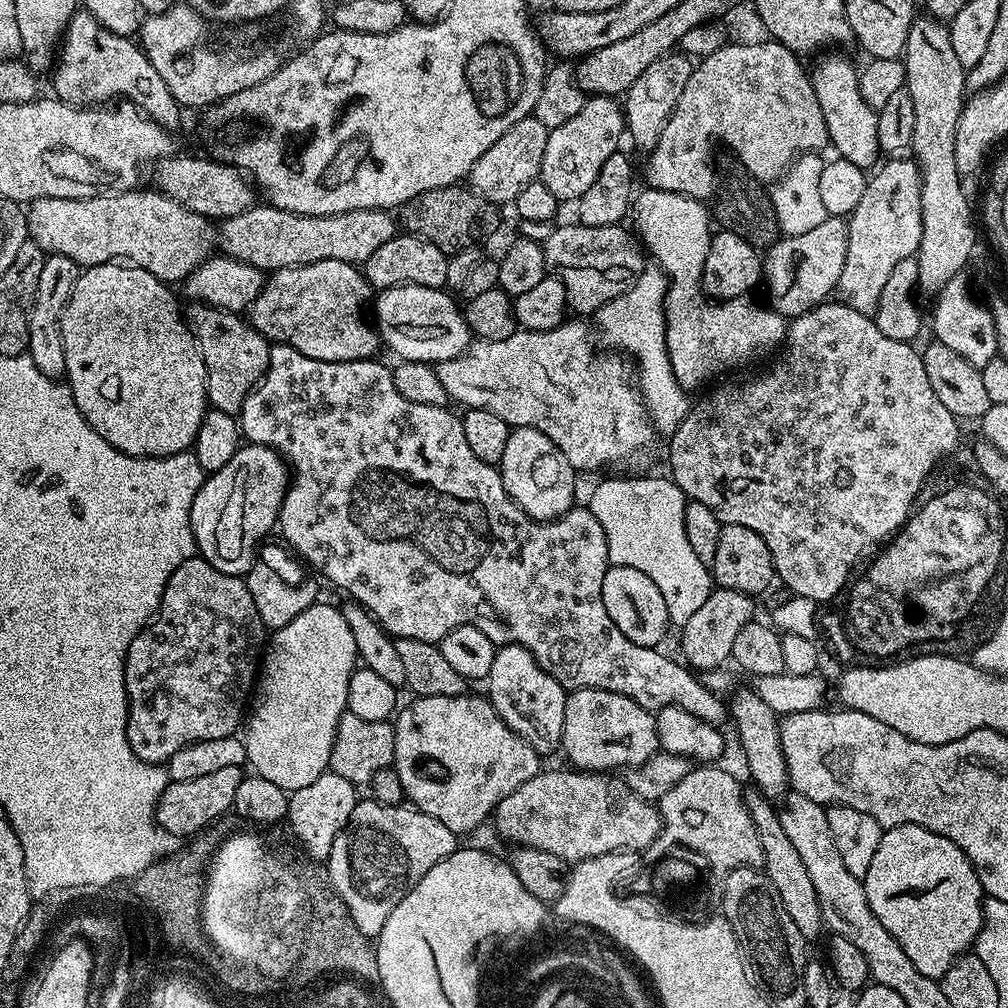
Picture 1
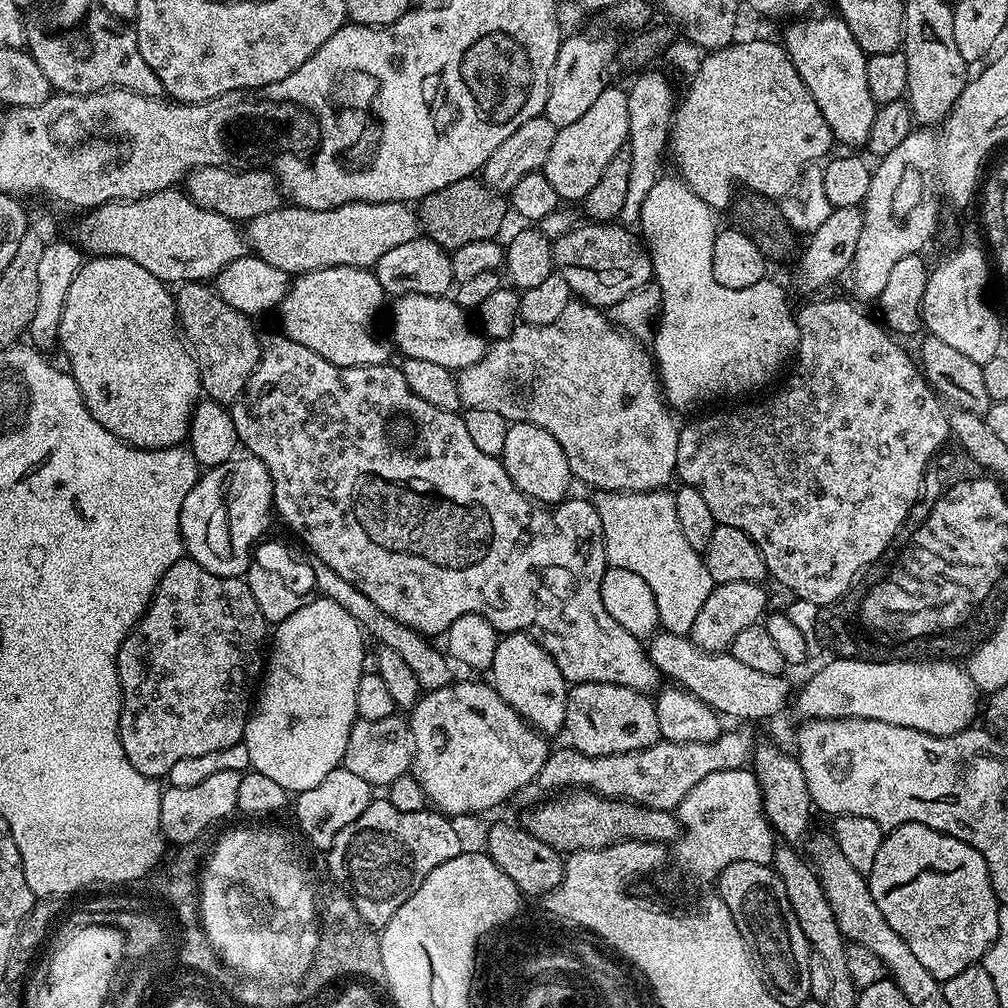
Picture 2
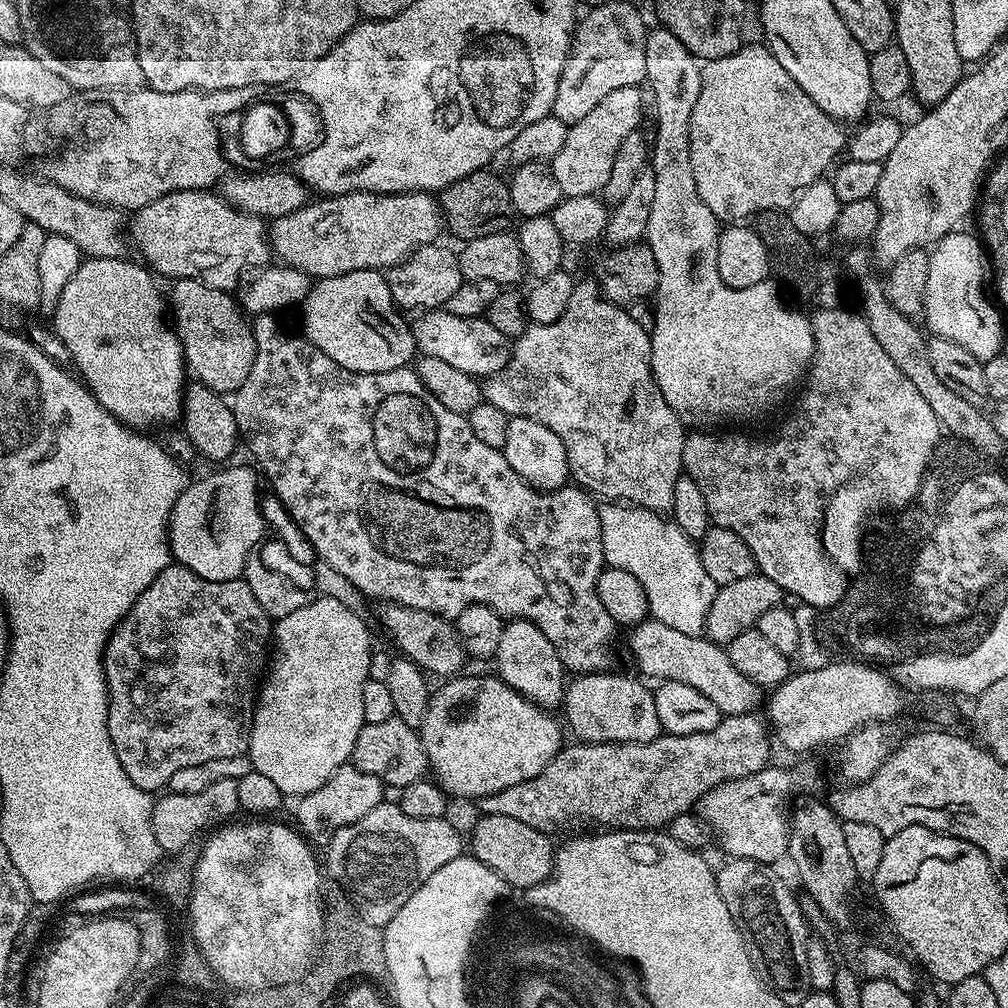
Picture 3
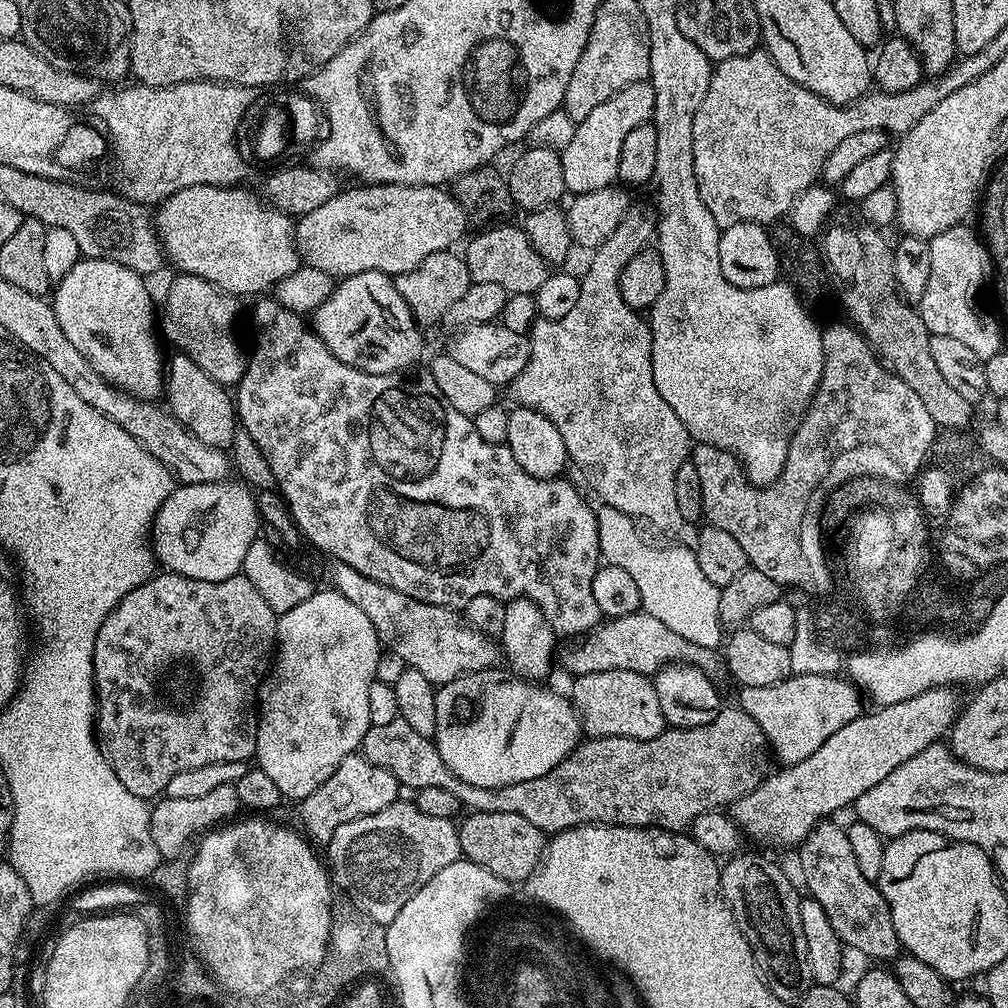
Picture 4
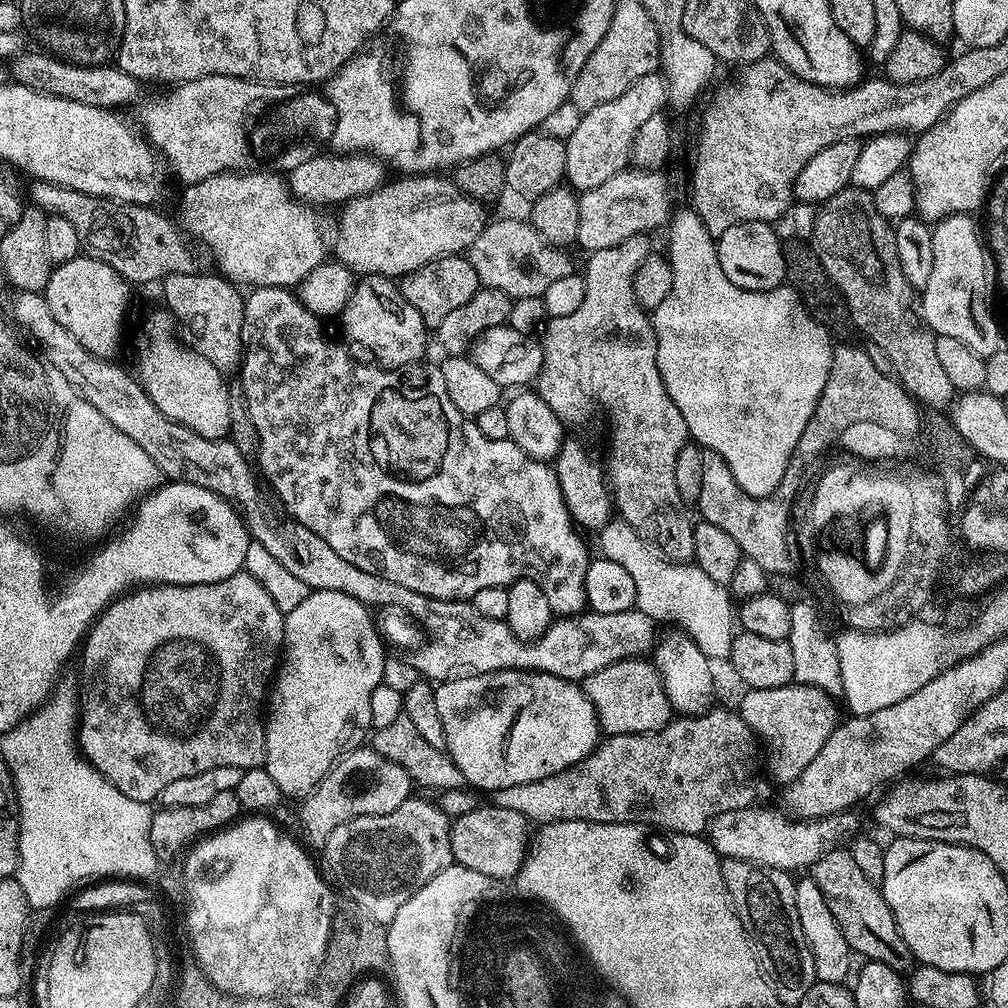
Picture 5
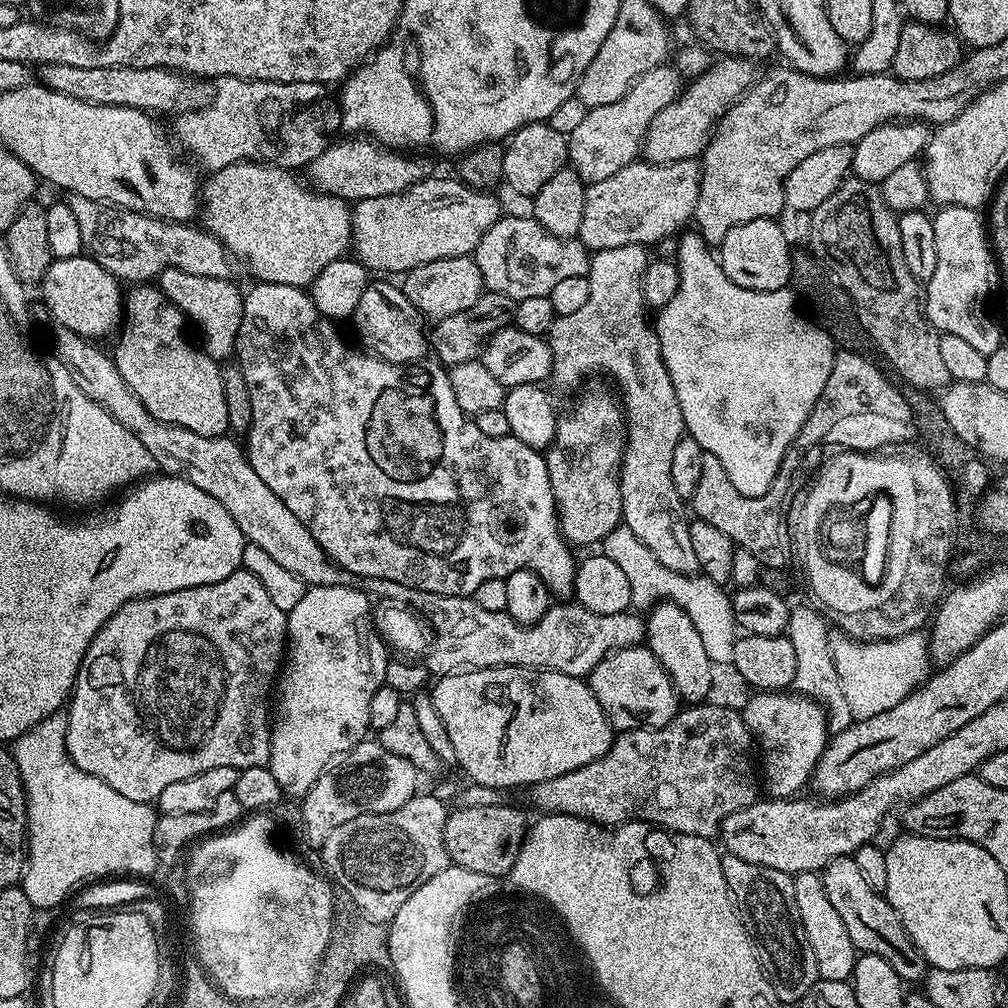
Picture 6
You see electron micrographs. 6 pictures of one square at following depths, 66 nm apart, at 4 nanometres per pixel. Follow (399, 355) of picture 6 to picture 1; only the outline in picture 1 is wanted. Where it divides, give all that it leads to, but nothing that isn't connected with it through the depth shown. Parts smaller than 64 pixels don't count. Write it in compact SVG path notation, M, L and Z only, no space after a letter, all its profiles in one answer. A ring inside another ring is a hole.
M337 260L310 262L275 269L265 279L264 289L260 291L258 298L254 298L252 307L247 309L246 319L254 330L262 333L272 344L294 346L294 350L306 354L306 358L318 358L322 362L366 360L375 357L376 351L382 348L377 329L371 323L368 325L360 313L367 300L369 303L370 285L357 265Z

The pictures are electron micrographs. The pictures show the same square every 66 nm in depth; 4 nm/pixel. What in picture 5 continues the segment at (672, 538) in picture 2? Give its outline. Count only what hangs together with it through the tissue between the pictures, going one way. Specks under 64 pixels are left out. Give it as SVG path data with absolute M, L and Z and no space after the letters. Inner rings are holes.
M609 519L608 523L599 529L598 536L600 536L599 555L610 562L618 562L618 566L623 566L630 573L630 578L634 578L636 608L639 612L661 625L672 624L668 626L675 626L684 632L696 643L698 650L702 650L702 654L706 654L713 662L727 661L731 657L732 639L736 637L738 624L734 619L734 600L725 585L714 582L714 578L706 578L706 574L702 574L702 570L695 562L677 562L665 558L659 551L649 547L640 533L622 519Z

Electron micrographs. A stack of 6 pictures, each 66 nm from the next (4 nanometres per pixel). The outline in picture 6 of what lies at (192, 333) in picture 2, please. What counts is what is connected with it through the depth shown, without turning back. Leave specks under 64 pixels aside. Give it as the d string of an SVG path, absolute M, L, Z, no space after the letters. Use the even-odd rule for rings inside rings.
M173 268L162 270L162 274L158 277L160 291L179 312L184 313L191 327L193 324L200 331L199 343L205 354L217 362L224 362L232 351L237 351L240 339L244 292L236 289L234 285L232 280L201 278L198 274L186 274L186 270Z

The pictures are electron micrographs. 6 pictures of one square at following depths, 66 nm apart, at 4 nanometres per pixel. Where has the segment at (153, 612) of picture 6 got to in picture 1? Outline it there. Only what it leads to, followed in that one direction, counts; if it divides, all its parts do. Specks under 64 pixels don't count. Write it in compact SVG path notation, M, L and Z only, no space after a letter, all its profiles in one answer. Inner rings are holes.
M199 554L183 560L178 566L178 570L174 570L174 574L162 594L159 612L156 613L148 627L137 634L134 642L130 642L130 650L124 659L124 681L128 694L128 741L136 757L139 760L146 760L150 764L163 765L174 753L182 750L182 746L192 744L196 740L224 738L233 735L245 719L246 705L249 703L250 693L258 680L258 665L261 663L262 649L265 644L266 629L258 614L258 606L254 606L254 598L250 598L247 579L222 574L222 570L210 566L210 562Z

